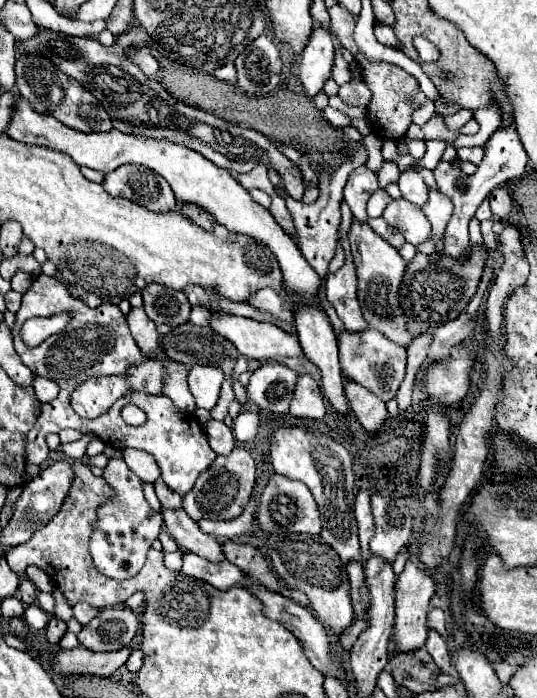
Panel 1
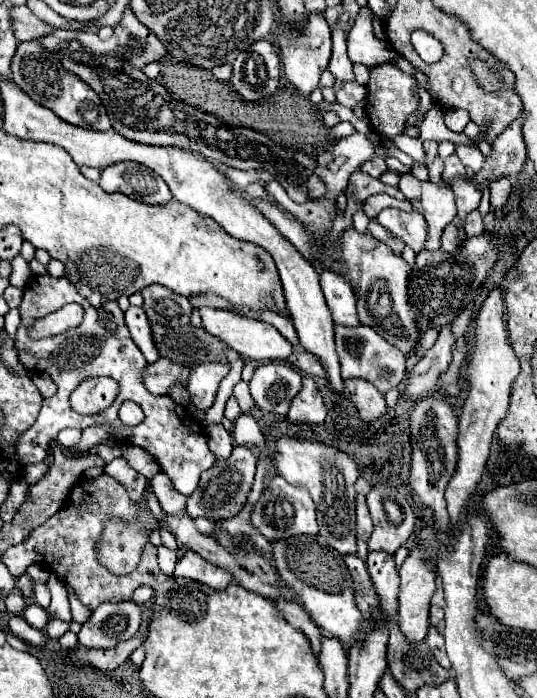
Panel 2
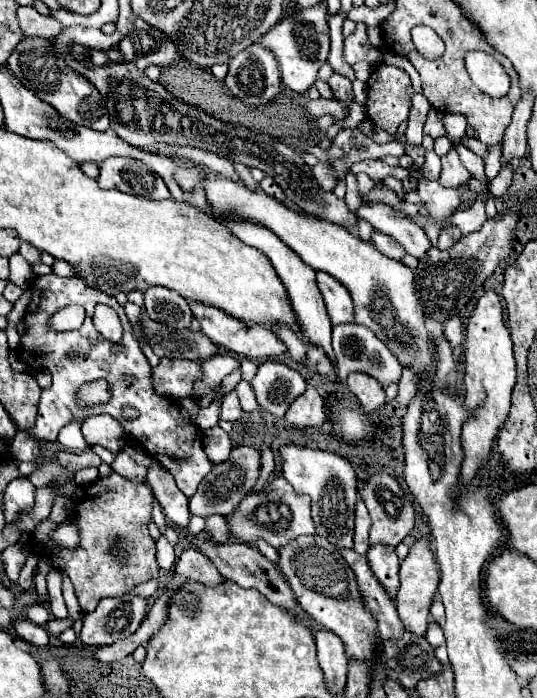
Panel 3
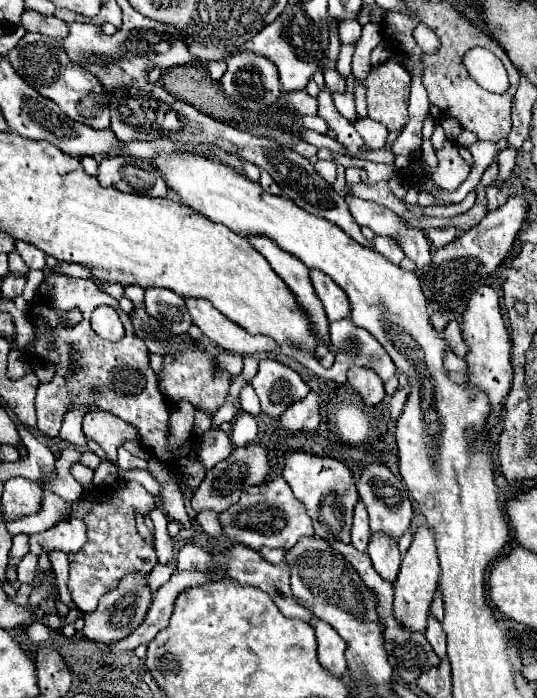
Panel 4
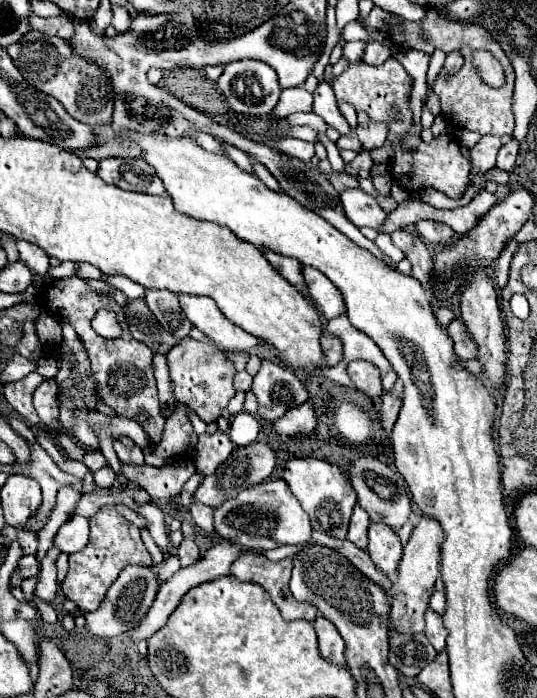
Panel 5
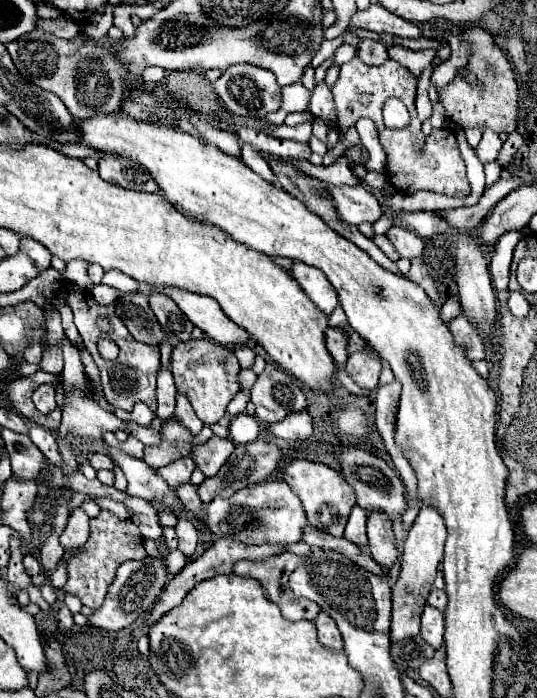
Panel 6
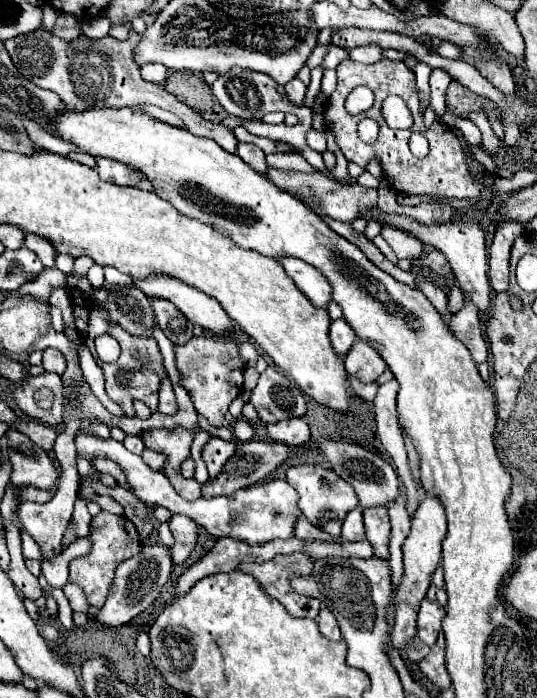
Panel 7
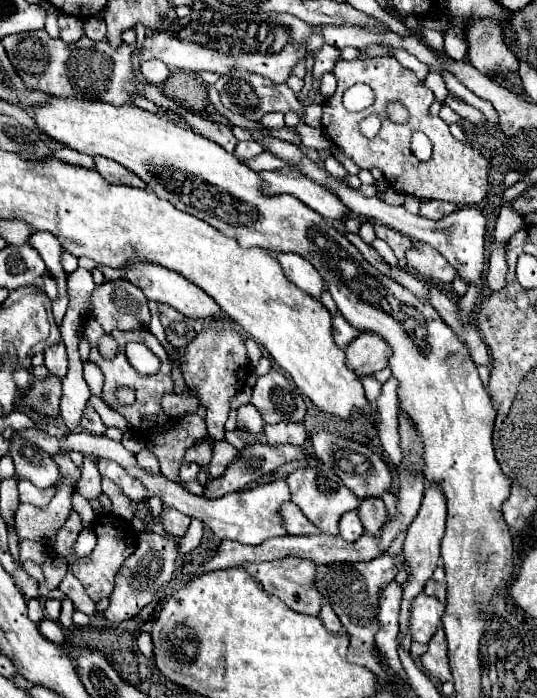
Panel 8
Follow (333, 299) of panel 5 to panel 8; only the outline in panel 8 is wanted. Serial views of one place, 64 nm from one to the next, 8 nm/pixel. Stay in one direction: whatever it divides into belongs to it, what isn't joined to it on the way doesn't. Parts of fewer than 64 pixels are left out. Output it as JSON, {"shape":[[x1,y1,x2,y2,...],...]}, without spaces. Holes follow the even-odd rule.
{"shape":[[274,254,284,270,284,274,306,294,320,300,322,292,326,290,326,282,320,272,302,256,298,254]]}

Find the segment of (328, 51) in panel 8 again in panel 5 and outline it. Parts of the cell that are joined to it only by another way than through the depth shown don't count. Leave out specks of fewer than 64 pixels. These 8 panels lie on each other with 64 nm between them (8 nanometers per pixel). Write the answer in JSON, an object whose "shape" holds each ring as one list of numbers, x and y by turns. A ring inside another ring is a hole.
{"shape":[[358,40,358,42,348,42,346,46,344,46,344,56,352,62,352,64,358,64,358,62,362,62,362,58,364,58,364,50,366,50,366,44,368,44,370,40]]}

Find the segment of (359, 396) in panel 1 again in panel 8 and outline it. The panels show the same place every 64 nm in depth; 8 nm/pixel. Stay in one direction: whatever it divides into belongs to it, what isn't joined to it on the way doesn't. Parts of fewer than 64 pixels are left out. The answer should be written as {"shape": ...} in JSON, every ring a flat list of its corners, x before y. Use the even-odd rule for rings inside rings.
{"shape":[[364,332,346,348,346,366,362,378,372,376,388,366,388,354,388,344,382,338]]}

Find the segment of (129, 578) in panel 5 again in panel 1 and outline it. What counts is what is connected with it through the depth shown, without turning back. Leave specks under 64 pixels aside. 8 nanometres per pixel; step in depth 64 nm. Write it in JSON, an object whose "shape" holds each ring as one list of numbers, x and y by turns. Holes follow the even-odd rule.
{"shape":[[106,608,78,634,80,644,92,652,114,652,128,646,140,628,136,614,128,608]]}

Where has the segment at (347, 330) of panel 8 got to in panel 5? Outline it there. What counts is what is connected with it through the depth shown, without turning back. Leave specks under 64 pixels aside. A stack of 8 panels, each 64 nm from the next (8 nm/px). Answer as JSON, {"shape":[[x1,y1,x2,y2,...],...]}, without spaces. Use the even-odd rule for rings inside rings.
{"shape":[[322,334,320,338,320,344,322,344,322,352,324,352,324,362,328,366,336,366,342,358,342,348,340,348,340,342,338,338,332,338,330,334]]}

